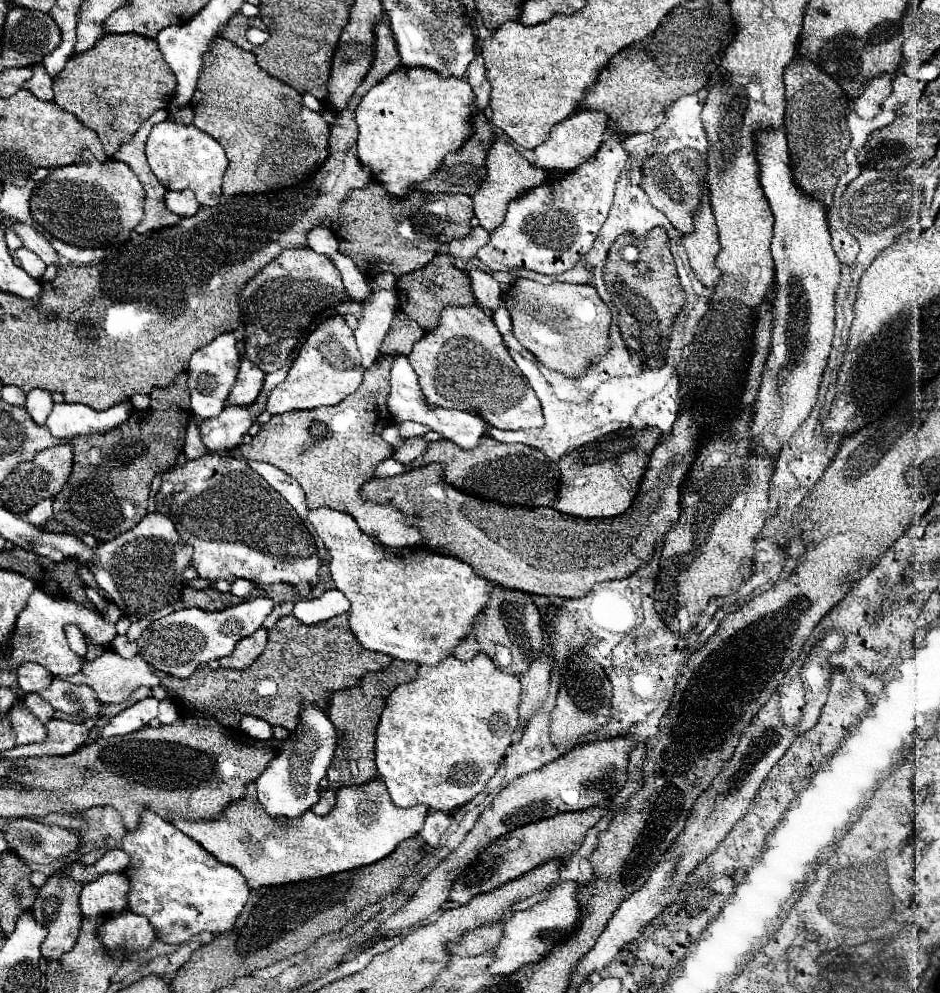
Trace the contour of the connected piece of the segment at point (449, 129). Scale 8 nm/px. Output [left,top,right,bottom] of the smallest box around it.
[355,65,477,199]

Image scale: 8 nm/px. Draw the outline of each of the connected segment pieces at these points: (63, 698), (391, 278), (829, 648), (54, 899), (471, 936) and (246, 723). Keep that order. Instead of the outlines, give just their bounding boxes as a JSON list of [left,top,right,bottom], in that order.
[[41,679,103,719],[369,273,397,289],[819,631,845,655],[33,873,83,963],[449,921,503,957],[239,715,273,741]]

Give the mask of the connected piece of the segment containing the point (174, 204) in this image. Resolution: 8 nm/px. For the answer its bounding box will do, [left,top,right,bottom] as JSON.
[165,191,199,217]

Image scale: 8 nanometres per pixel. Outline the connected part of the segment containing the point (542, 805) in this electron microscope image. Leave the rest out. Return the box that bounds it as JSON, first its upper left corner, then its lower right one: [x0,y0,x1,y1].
[375,735,635,937]

